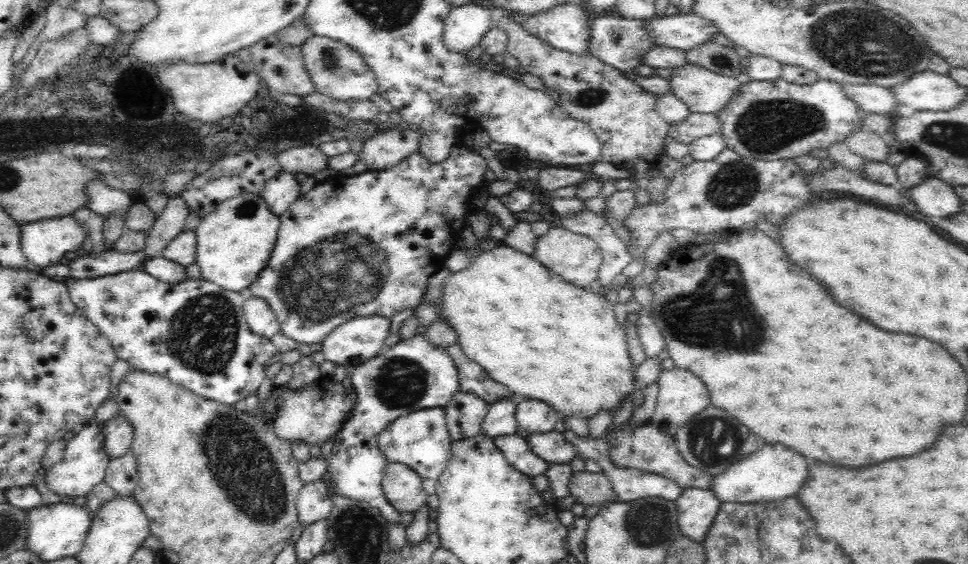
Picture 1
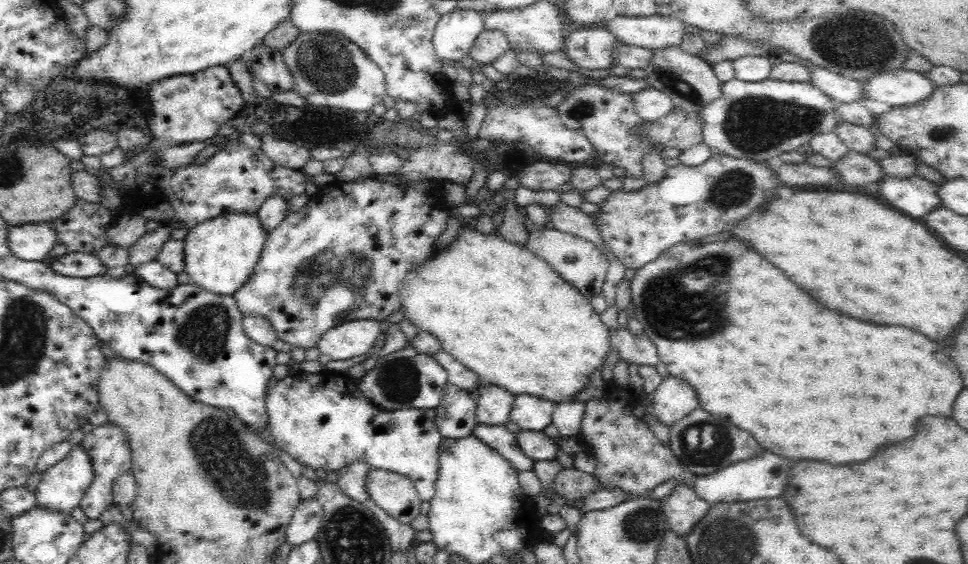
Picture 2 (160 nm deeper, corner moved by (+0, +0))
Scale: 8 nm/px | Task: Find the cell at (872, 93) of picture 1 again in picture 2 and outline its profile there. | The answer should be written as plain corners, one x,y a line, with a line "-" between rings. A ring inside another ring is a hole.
814,66
810,69
810,83
826,93
834,103
858,102
862,98
862,85
858,80
847,79
830,72
827,68

